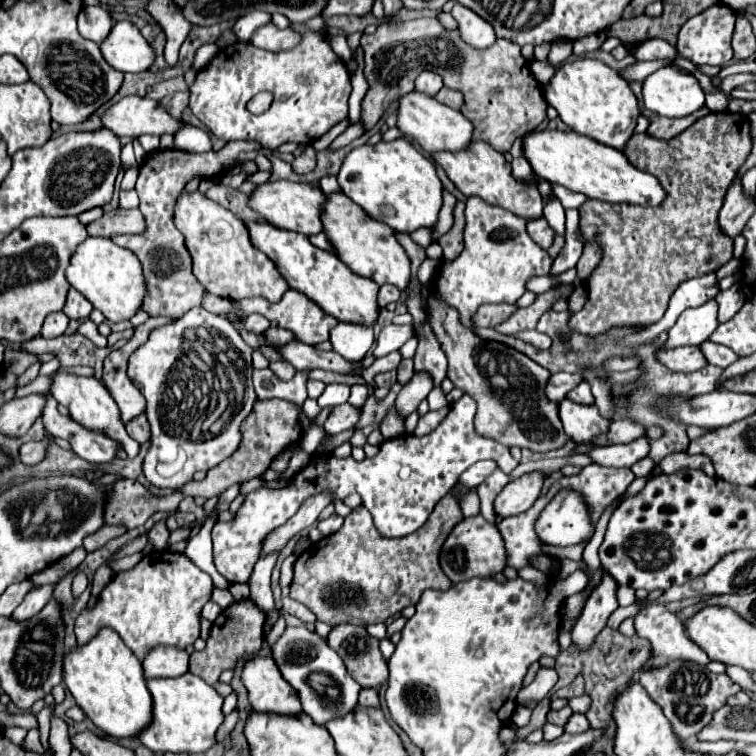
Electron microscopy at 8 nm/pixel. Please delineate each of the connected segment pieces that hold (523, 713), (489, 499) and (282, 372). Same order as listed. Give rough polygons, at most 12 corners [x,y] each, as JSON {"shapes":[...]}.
{"shapes":[[[518,705],[511,721],[521,728],[529,723],[532,710]],[[503,471],[489,475],[479,487],[481,515],[495,523],[495,497],[509,483]],[[271,363],[271,369],[281,381],[295,375],[289,363]]]}

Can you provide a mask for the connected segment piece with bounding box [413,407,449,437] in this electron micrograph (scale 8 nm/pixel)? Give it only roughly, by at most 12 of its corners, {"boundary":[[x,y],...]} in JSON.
{"boundary":[[449,407],[429,411],[419,419],[413,435],[423,437],[439,425]]}

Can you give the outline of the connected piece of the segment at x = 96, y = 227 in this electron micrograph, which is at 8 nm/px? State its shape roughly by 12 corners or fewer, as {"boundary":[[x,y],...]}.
{"boundary":[[115,209],[87,225],[91,237],[143,233],[139,209]]}

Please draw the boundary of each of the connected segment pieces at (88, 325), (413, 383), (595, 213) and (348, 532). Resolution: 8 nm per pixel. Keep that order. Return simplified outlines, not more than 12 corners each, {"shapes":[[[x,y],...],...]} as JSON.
{"shapes":[[[91,319],[79,325],[79,333],[97,347],[107,345],[107,337],[97,331]],[[427,371],[415,377],[397,395],[403,417],[419,407],[433,387]],[[717,111],[627,159],[659,207],[587,199],[603,251],[569,329],[647,327],[675,287],[733,259],[717,215],[749,119]],[[455,485],[425,527],[379,535],[365,507],[297,557],[289,597],[319,621],[385,623],[449,589]]]}

